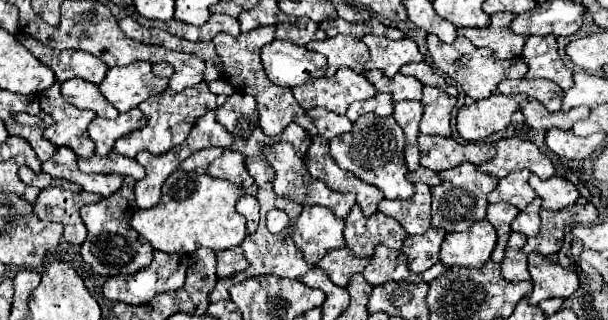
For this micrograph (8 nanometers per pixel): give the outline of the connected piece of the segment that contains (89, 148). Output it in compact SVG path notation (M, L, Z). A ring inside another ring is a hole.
M58 80L40 94L39 104L42 111L54 118L54 126L44 130L46 140L50 140L54 146L72 148L76 156L94 156L94 142L86 132L86 126L96 116L94 112L74 108L70 102L66 102L60 94Z

